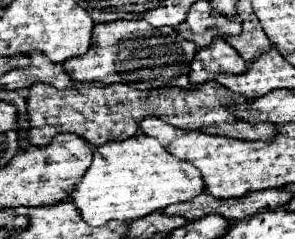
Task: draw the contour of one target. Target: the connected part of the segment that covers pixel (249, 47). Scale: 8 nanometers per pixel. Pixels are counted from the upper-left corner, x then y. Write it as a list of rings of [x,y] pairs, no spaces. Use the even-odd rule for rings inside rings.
[[[244,16],[244,30],[238,38],[226,38],[226,42],[230,42],[230,46],[234,46],[234,50],[238,50],[238,54],[252,64],[260,54],[264,54],[266,50],[272,48],[270,40],[266,38],[260,22],[254,16]]]

